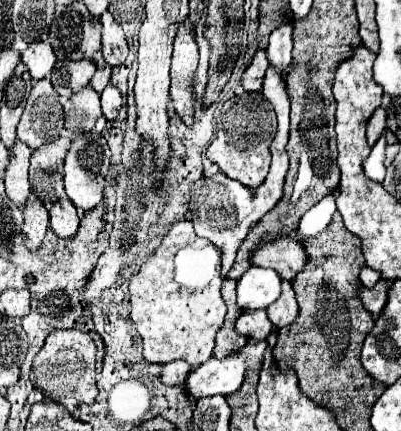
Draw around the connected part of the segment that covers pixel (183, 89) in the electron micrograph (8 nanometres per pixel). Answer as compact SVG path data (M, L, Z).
M189 19L181 23L173 41L173 63L171 63L171 99L173 109L183 117L187 125L193 123L193 73L197 69L199 49L195 43L193 25Z

